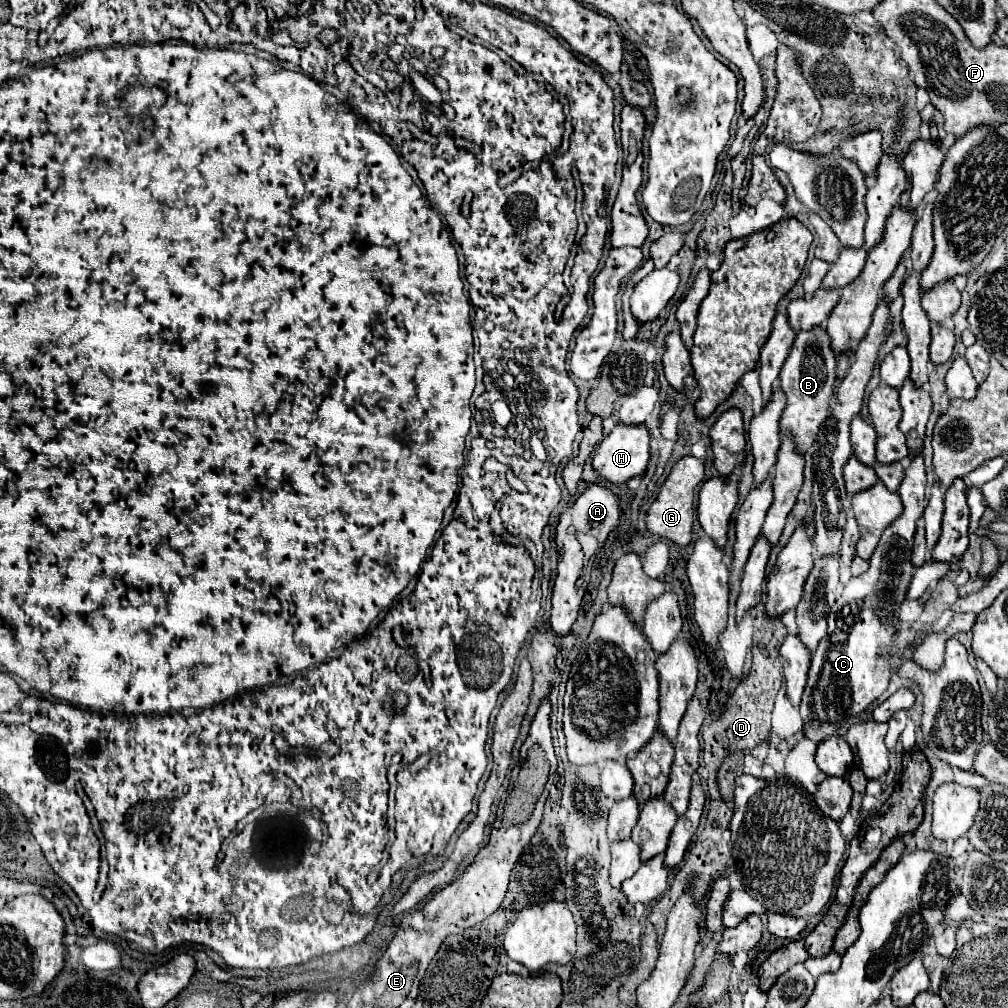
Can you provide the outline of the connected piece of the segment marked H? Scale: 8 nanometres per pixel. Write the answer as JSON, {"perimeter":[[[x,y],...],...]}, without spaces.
{"perimeter":[[[618,424],[614,428],[614,432],[610,436],[606,436],[602,440],[602,444],[598,446],[592,466],[594,470],[614,488],[620,488],[622,484],[626,484],[628,480],[632,480],[634,476],[642,476],[648,468],[648,460],[650,460],[650,434],[646,430],[646,426],[624,426]]]}

